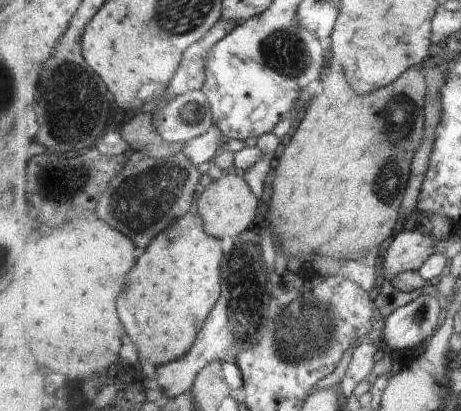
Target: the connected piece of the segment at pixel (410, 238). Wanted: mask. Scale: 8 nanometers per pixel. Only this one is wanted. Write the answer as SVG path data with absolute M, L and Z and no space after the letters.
M418 228L405 231L399 231L394 237L390 248L383 254L385 279L393 282L398 275L408 270L420 271L424 267L424 263L441 248L441 243L431 233L422 233Z

